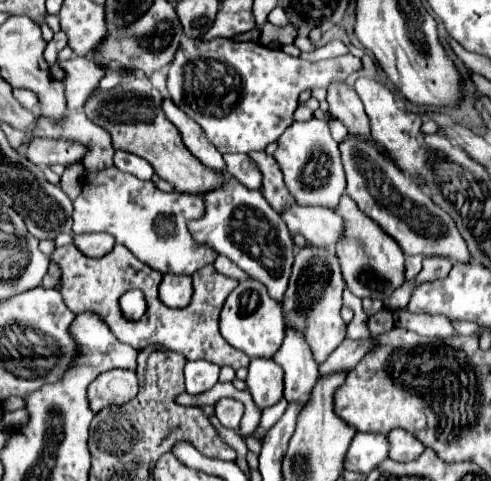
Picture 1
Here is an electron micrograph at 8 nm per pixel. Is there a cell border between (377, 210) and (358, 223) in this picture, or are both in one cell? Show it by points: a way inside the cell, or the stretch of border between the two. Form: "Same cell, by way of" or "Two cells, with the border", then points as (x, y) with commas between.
Two cells, with the border (345, 193), (356, 202), (357, 207), (366, 216), (372, 218), (386, 234), (389, 234), (396, 240), (405, 255)

